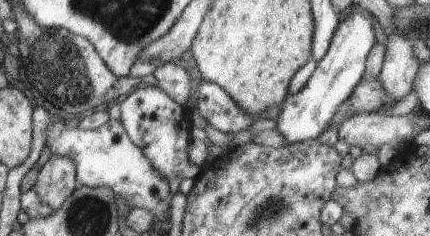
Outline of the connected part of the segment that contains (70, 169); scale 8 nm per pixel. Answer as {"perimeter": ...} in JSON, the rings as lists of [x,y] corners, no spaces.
{"perimeter":[[[51,155],[43,164],[32,188],[45,204],[57,210],[79,184],[75,179],[75,162],[67,155]]]}

